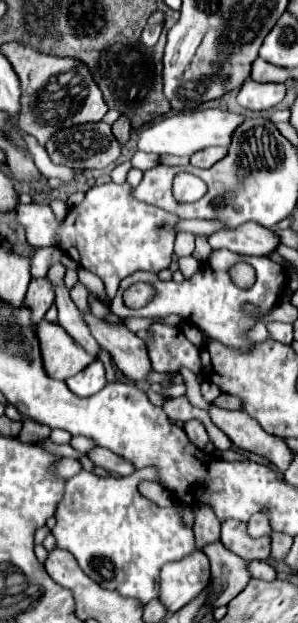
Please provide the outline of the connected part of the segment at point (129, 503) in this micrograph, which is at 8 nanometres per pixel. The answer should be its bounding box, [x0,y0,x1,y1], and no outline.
[52,467,196,605]

